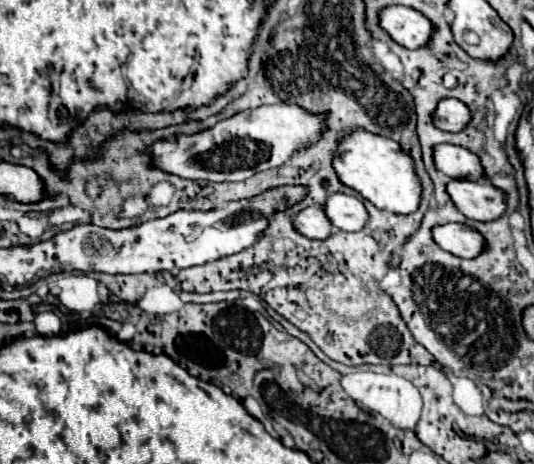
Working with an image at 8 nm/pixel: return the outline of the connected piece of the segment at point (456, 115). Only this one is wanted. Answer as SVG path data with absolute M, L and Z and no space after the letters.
M456 98L440 100L436 110L432 112L434 126L444 132L460 132L468 120L470 120L468 106Z

